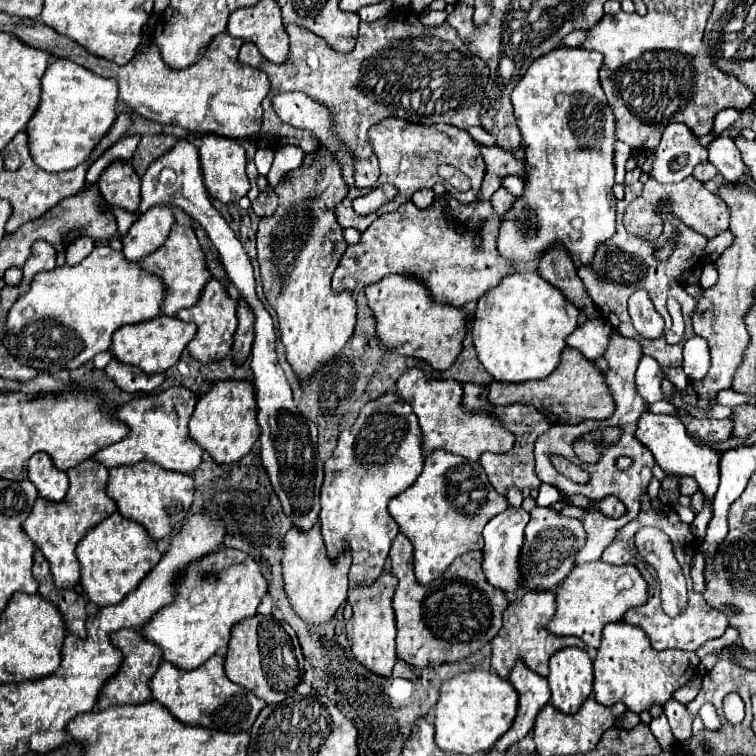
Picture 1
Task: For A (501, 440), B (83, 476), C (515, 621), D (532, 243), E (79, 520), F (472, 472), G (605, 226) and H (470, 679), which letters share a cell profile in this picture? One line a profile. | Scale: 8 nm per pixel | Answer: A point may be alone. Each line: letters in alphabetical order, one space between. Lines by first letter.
A
B E
C
D G
F
H

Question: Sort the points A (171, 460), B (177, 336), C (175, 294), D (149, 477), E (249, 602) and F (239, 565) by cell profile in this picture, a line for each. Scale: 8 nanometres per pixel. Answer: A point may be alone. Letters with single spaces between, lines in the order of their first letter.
A
B
C
D
E F

